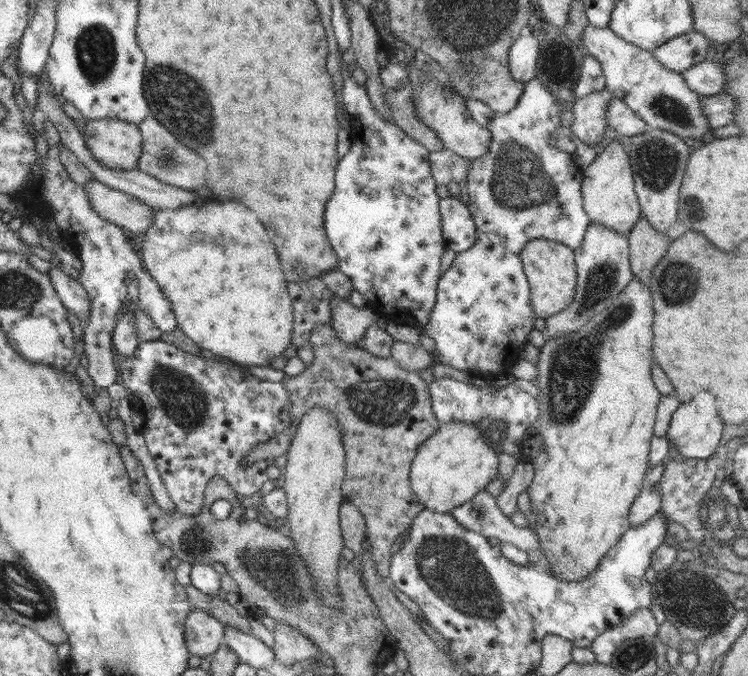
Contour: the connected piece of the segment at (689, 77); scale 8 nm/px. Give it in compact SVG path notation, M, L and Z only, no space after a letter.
M711 57L681 74L686 84L700 95L714 96L725 92L725 76L722 67L716 66Z

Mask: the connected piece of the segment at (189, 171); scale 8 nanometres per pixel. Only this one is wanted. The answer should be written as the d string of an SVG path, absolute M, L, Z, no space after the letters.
M148 115L137 127L142 136L142 154L140 155L137 168L150 176L157 178L164 184L192 191L200 188L208 180L208 168L206 162L196 156L188 146L180 144L156 118Z

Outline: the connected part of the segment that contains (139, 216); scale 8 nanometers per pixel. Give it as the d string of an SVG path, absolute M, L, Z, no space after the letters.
M94 178L85 182L83 189L92 208L104 220L119 226L131 237L143 236L153 223L153 208L134 197Z

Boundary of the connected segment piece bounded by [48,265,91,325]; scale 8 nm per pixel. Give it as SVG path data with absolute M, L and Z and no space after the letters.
M52 265L48 276L52 287L55 288L58 298L67 308L67 311L76 314L83 324L86 325L89 319L91 302L84 287L80 285L78 280L68 276L62 267L58 268Z

